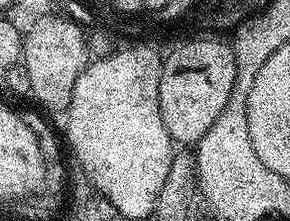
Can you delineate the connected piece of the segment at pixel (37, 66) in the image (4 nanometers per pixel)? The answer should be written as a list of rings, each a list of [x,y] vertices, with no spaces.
[[[57,18],[38,22],[29,34],[22,36],[20,66],[24,71],[24,82],[28,90],[30,86],[31,96],[43,106],[41,109],[47,115],[62,116],[69,110],[72,88],[76,88],[80,72],[84,72],[88,65],[83,50],[87,42],[88,34],[85,31],[75,30],[70,22],[59,21]]]

